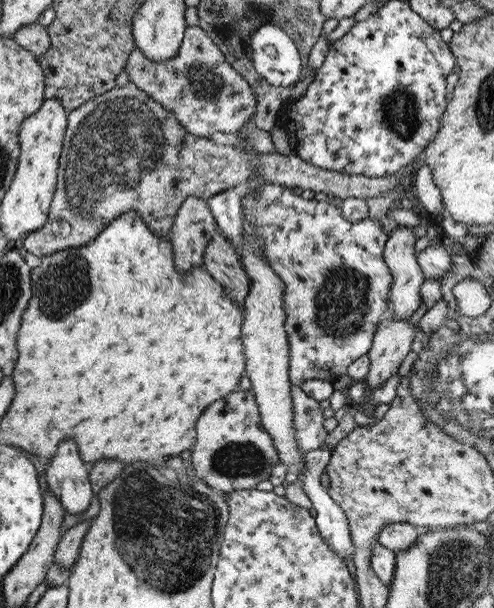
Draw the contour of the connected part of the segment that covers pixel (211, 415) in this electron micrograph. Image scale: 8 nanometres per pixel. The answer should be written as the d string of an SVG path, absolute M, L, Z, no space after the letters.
M236 390L209 403L197 418L195 433L196 440L187 462L198 480L219 493L228 495L230 492L255 488L259 482L267 481L272 467L278 462L276 449L270 435L261 426L257 404L250 390Z

